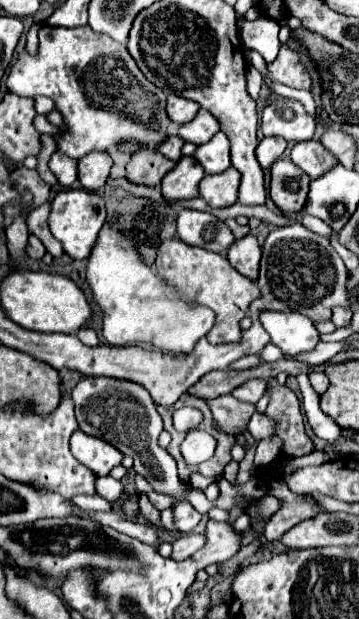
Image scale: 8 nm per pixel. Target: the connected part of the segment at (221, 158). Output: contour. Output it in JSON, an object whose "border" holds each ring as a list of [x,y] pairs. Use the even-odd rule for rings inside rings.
{"border":[[[222,131],[217,132],[207,144],[197,148],[195,158],[207,174],[225,172],[231,166],[229,140]]]}

